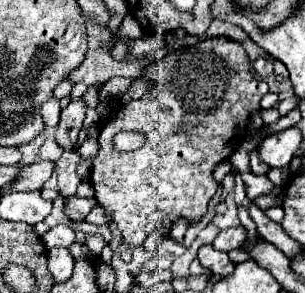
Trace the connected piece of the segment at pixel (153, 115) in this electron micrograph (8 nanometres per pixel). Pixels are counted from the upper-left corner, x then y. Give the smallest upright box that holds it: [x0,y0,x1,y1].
[90,37,270,247]

